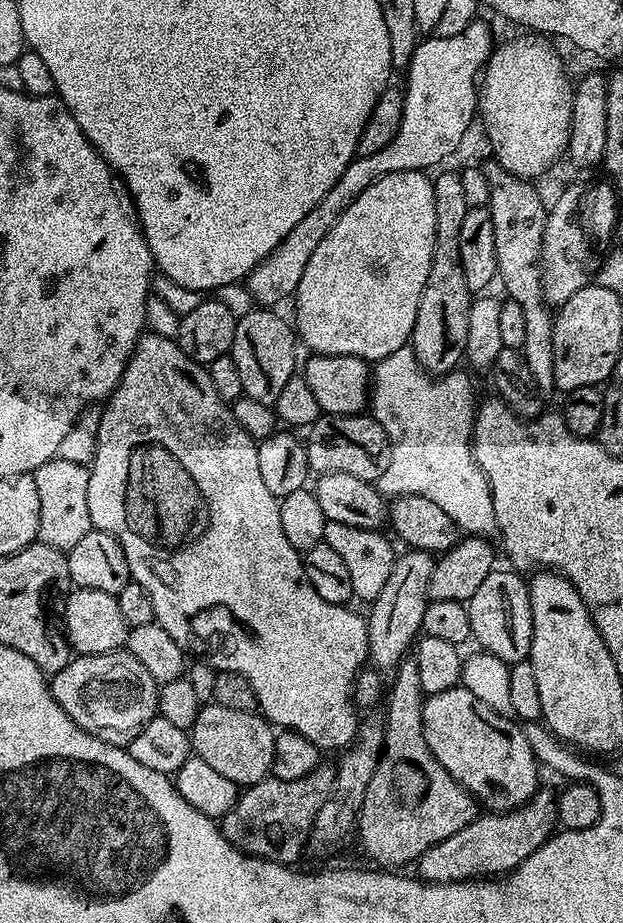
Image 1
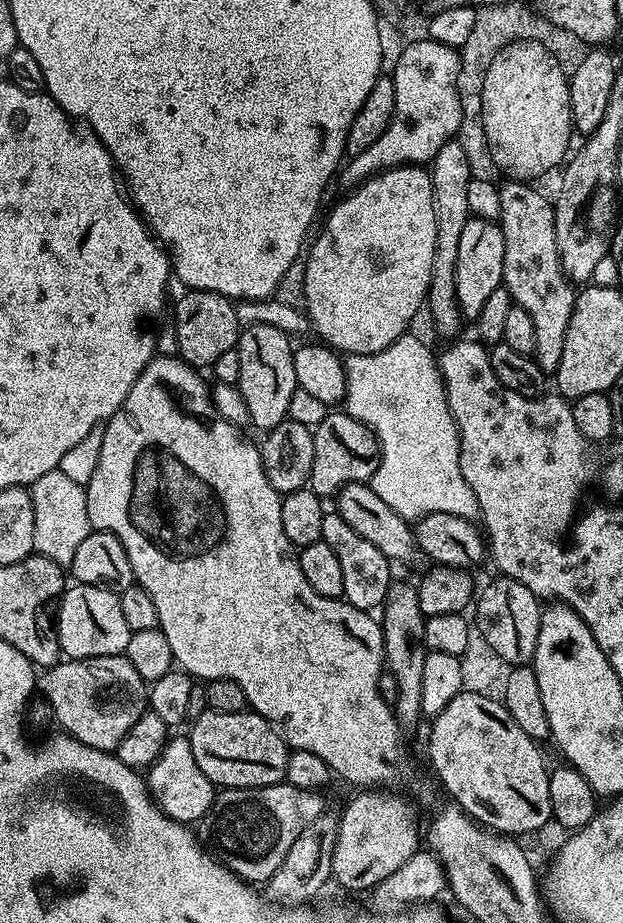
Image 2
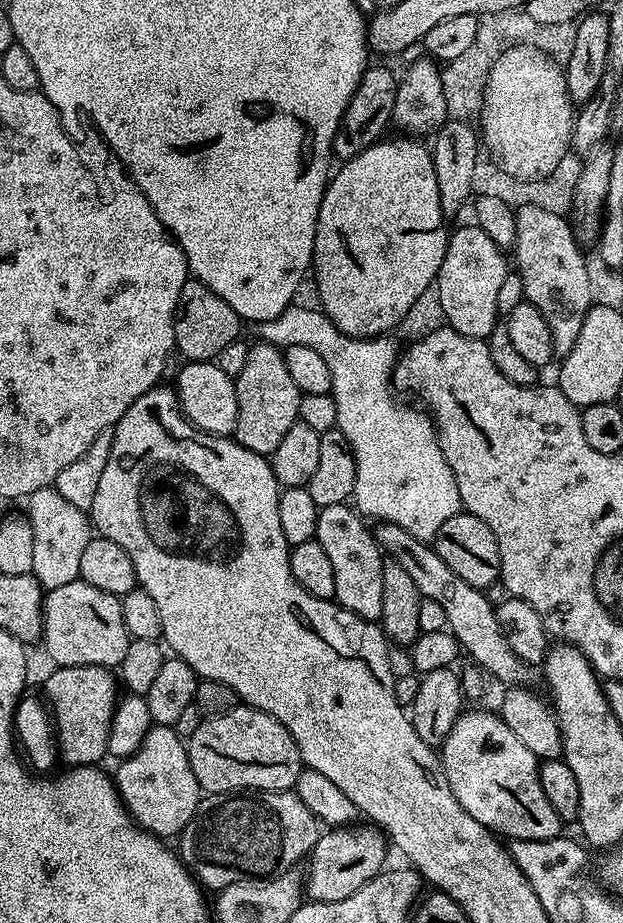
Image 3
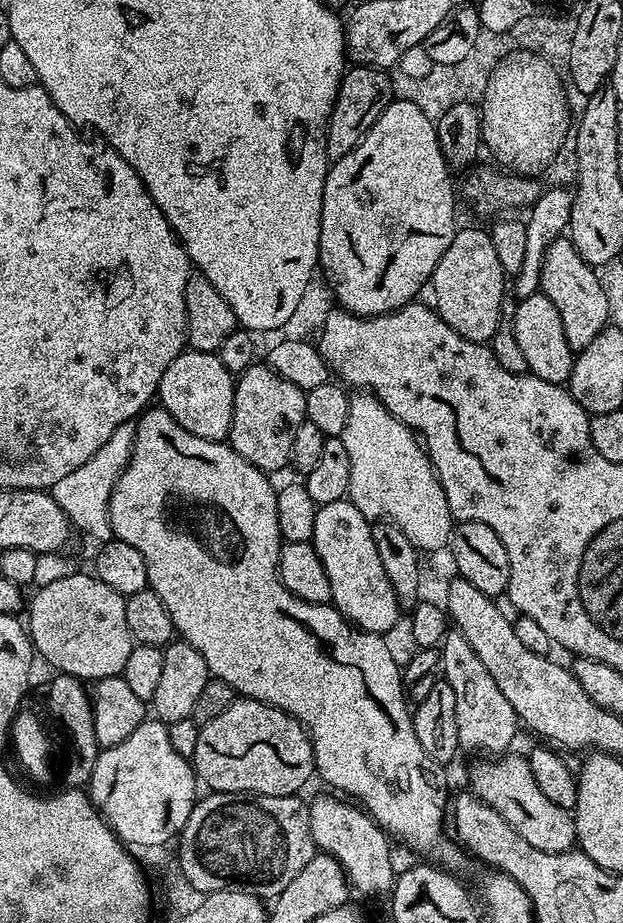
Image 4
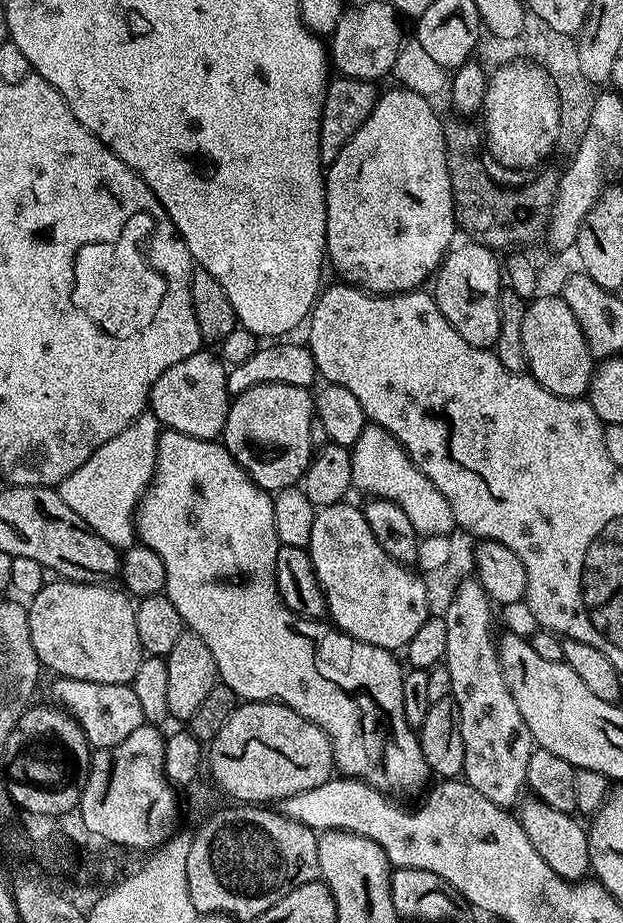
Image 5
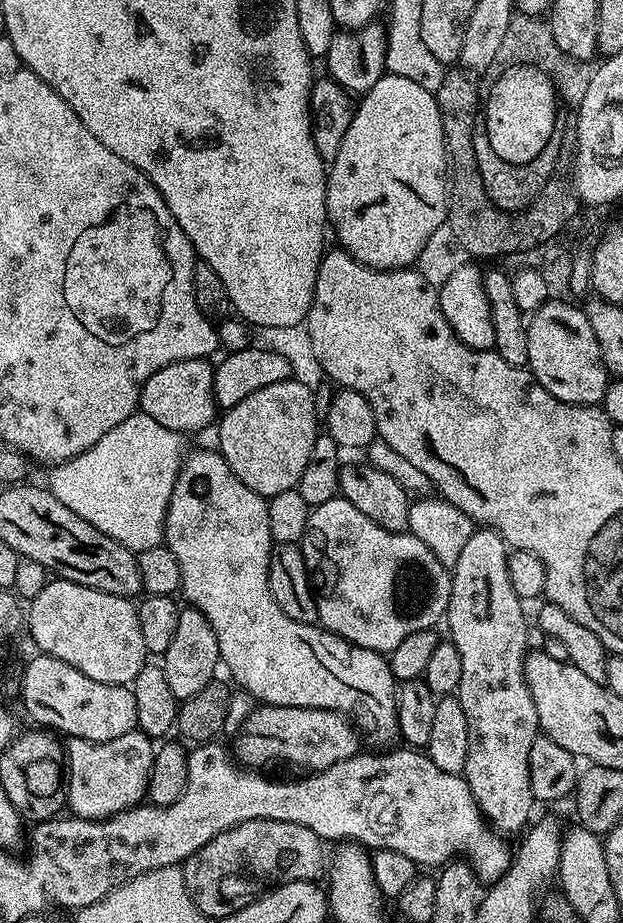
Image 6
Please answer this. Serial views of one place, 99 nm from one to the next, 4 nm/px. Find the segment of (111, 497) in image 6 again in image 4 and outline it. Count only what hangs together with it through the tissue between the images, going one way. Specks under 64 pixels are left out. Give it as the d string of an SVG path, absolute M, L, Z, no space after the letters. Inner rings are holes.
M129 422L118 426L118 430L114 430L114 434L110 434L110 438L106 438L106 442L102 442L102 447L88 461L82 462L82 466L78 466L78 470L66 474L66 478L54 482L54 486L50 489L54 502L58 502L58 506L62 506L73 529L77 533L85 532L90 539L96 540L95 542L113 539L108 517L110 494L114 490L122 470L128 465L135 437L135 423Z

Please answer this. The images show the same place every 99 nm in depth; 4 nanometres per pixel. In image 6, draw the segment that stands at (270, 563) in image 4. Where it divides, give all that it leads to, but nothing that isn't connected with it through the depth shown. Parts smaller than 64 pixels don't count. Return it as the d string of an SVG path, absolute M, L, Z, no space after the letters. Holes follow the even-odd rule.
M215 447L200 448L197 452L189 451L185 455L181 465L178 478L174 482L174 490L170 494L170 502L168 503L168 512L164 515L164 538L163 543L174 554L174 558L178 558L178 566L182 570L182 582L180 583L180 592L185 596L187 603L193 608L197 608L203 616L208 618L212 624L214 634L218 638L218 650L223 667L228 667L232 671L232 676L241 684L243 691L249 697L255 698L257 701L267 702L270 704L290 704L299 708L329 708L335 712L347 714L354 721L355 727L359 729L365 737L369 736L376 744L388 744L393 739L397 739L400 727L398 726L398 718L396 717L396 689L398 681L392 675L392 665L386 659L385 653L375 652L369 648L363 648L357 644L352 644L348 640L343 640L334 632L329 632L327 628L316 622L306 620L295 620L286 614L286 610L282 610L282 606L278 606L278 602L274 598L274 594L270 590L270 582L268 581L268 567L270 566L270 554L272 553L273 539L270 534L270 514L268 513L268 500L257 494L254 490L250 490L250 486L246 486L246 482L242 482L234 474L234 470L230 470L230 466L224 461L223 456Z

